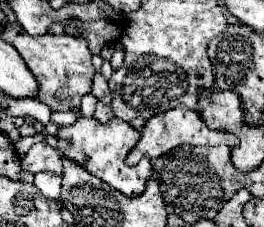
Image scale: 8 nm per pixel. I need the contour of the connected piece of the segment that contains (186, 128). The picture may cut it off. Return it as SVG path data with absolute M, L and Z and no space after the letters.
M176 106L176 108L172 108L164 114L158 114L154 118L150 118L140 134L142 134L140 142L130 150L130 154L126 158L128 166L136 166L142 158L152 158L154 160L158 156L164 156L178 146L218 146L218 144L226 144L228 148L236 146L236 136L232 136L228 132L220 132L220 130L210 130L204 124L204 120L200 118L198 112L188 110L184 106Z

